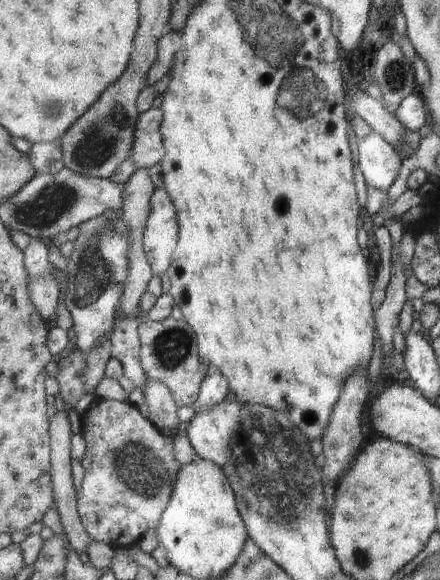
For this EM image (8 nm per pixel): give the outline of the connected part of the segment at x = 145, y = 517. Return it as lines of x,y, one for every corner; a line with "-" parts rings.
96,397
83,414
82,435
87,442
87,454
83,458
85,480
78,501
83,524
92,540
105,542
115,551
129,549
146,529
157,527
158,519
162,519
167,505
171,503
171,493
175,491
180,473
180,465
172,457
172,439
160,435
160,431
130,403

